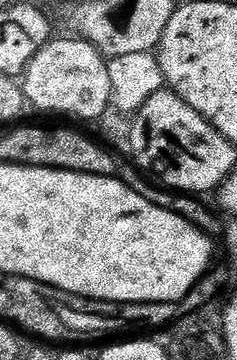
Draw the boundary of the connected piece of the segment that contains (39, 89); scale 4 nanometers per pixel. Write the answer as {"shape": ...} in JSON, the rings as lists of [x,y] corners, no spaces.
{"shape":[[[71,38],[49,40],[31,59],[22,77],[25,100],[48,113],[101,120],[109,112],[114,96],[108,61],[92,43]]]}

